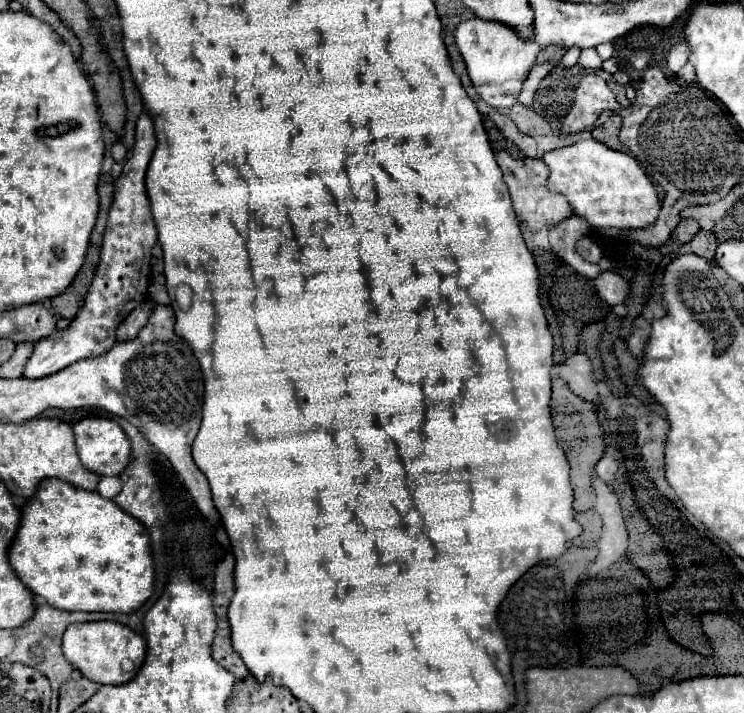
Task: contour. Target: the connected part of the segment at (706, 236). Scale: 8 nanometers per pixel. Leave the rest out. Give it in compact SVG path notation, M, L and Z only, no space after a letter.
M700 231L690 243L682 245L682 249L678 251L680 255L684 253L694 253L694 255L700 255L704 257L708 263L714 263L714 253L716 253L716 237L714 233L710 231Z

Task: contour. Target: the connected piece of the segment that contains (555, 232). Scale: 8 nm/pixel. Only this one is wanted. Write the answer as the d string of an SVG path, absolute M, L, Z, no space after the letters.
M572 215L568 221L562 221L560 225L550 227L550 245L552 245L552 251L558 253L572 269L594 279L602 273L600 265L594 265L582 259L576 254L575 249L576 241L582 239L586 233L590 233L590 229L592 227L588 225L588 221L584 221L578 215Z

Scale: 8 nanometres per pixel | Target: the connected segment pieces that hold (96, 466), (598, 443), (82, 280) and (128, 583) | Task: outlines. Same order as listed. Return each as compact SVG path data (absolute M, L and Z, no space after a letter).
M106 417L82 419L74 425L74 435L76 435L78 455L80 455L86 469L90 469L98 475L120 475L128 467L130 453L132 453L132 443L116 421L106 419Z
M554 377L552 381L552 419L554 419L554 427L556 427L556 437L558 443L564 447L564 453L568 457L570 463L570 477L572 477L572 487L576 493L574 499L574 511L588 511L594 507L594 489L592 485L592 477L594 477L594 467L598 463L598 459L604 453L604 431L598 423L596 417L596 407L584 399L580 399L576 393L572 393L566 385L564 379Z
M90 245L88 249L88 255L86 255L86 263L82 265L80 273L76 275L74 283L68 287L66 293L62 293L60 297L54 297L50 301L52 309L56 311L56 317L58 319L74 319L84 303L84 297L92 285L92 279L94 279L94 271L100 263L100 251L96 245Z
M60 479L42 481L30 503L22 507L22 523L10 547L10 565L34 595L64 611L134 613L154 593L154 561L146 527L124 513L112 499Z

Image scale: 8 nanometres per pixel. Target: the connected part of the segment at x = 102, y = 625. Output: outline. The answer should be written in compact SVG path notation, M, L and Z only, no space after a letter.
M112 621L70 625L62 641L64 657L82 671L82 675L100 685L124 685L140 669L146 657L146 639L130 627Z

